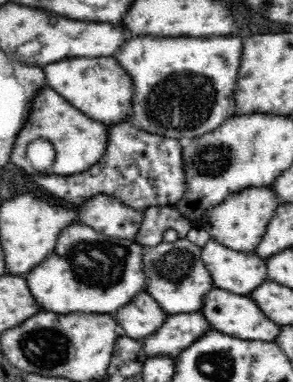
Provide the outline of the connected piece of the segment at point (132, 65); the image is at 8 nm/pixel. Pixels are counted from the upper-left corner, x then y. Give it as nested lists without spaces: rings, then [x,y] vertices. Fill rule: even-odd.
[[[228,36],[212,38],[134,38],[114,54],[120,66],[130,74],[134,84],[134,100],[128,114],[121,119],[150,134],[172,139],[196,138],[216,130],[228,117],[232,117],[236,76],[242,58],[242,40]]]

